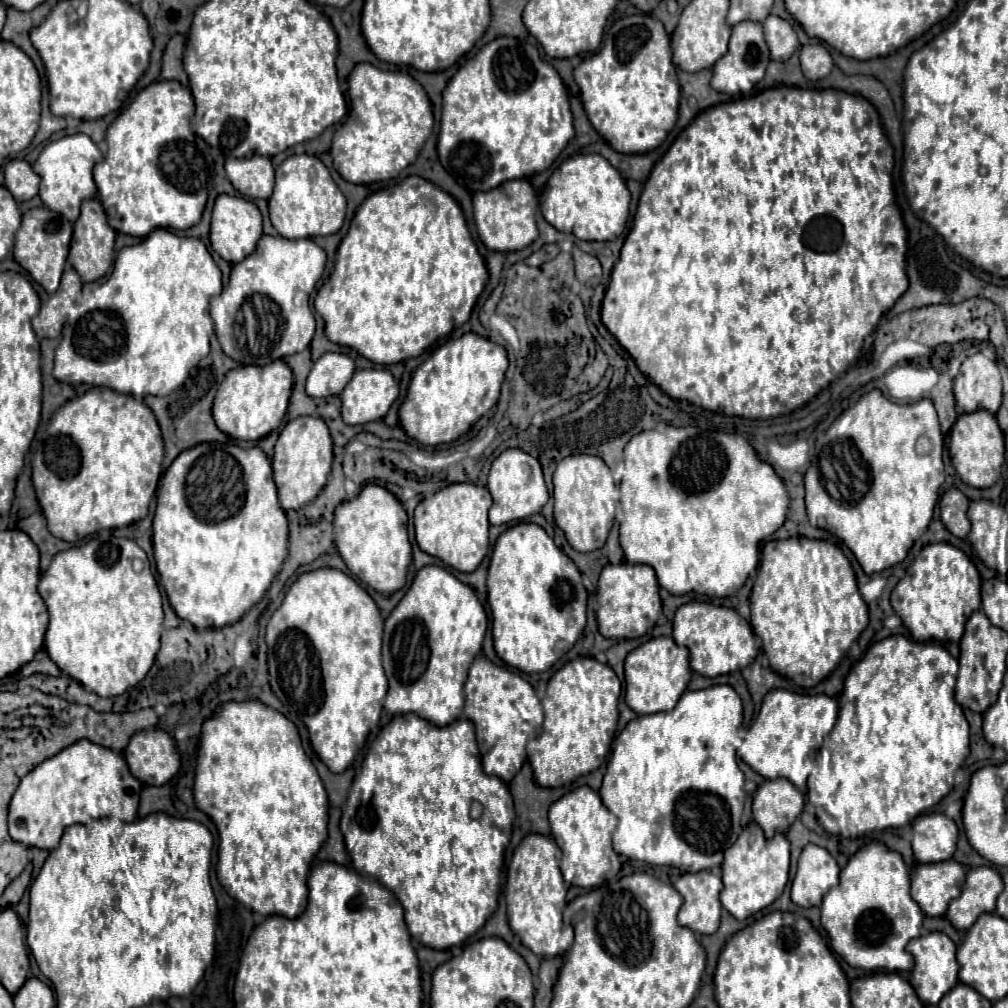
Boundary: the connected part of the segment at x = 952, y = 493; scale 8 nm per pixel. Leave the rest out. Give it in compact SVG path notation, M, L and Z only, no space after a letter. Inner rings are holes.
M952 487L948 489L942 499L940 499L940 517L942 517L942 523L946 525L946 529L950 533L954 533L956 537L966 537L968 531L970 531L970 521L966 517L966 511L968 511L968 497Z

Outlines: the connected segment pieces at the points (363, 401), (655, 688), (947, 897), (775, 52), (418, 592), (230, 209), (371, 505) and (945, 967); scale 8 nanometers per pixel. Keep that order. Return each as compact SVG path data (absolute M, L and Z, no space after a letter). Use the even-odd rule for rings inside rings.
M360 369L340 395L342 419L348 425L364 425L382 419L398 395L398 381L388 369Z
M654 637L626 657L626 705L638 715L670 711L690 681L690 651L678 647L672 637Z
M954 861L916 865L912 869L912 899L930 917L946 913L952 899L962 891L966 869Z
M768 15L766 21L764 21L764 35L766 35L766 43L770 47L770 53L772 53L772 59L778 59L778 61L784 61L788 59L796 47L798 47L798 37L796 37L796 31L792 29L792 25L778 17L778 15Z
M440 565L422 567L406 595L394 607L390 617L384 623L384 643L382 643L382 665L388 677L388 693L384 697L384 709L400 713L416 713L430 723L446 725L460 717L464 709L464 685L470 663L482 649L482 639L488 627L488 617L478 601L474 589L458 581L448 569Z
M218 195L212 211L212 225L210 225L210 245L212 249L226 259L228 263L238 263L250 251L254 251L258 239L262 237L262 215L258 207L244 197L232 197L232 195Z
M370 483L358 493L358 497L336 507L334 541L350 573L368 587L380 593L394 593L406 583L406 571L412 561L408 513L386 487Z
M934 931L934 933L924 933L916 939L912 939L908 943L908 951L914 957L914 967L910 971L912 987L916 989L922 1003L926 1003L926 1005L938 1003L942 999L942 995L946 995L950 991L950 987L954 987L958 983L958 961L954 957L956 945L952 943L952 939L946 933Z

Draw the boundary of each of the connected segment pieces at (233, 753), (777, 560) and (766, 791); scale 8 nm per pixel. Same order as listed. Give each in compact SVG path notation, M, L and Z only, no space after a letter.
M260 701L226 703L226 705L222 705L216 711L216 715L210 717L204 723L204 727L202 727L202 743L200 743L200 755L198 755L198 767L196 767L194 797L196 797L198 809L204 811L206 815L210 815L212 821L216 823L216 827L218 827L220 845L218 845L216 873L218 873L218 881L228 891L228 895L232 895L234 899L238 899L240 903L244 903L246 907L254 909L260 915L298 917L304 911L304 907L306 907L306 877L308 877L310 861L314 859L314 855L318 853L320 845L328 837L328 833L326 833L326 825L328 825L328 795L326 795L326 789L324 789L324 785L322 785L322 781L318 777L316 767L312 765L312 761L306 757L306 753L302 749L300 735L298 735L298 729L294 727L294 723L288 721L282 713L274 711L272 707L262 705Z
M808 537L771 540L762 548L762 555L764 561L760 561L758 577L750 595L750 625L760 637L762 649L774 671L794 679L800 687L814 687L832 673L868 625L868 605L858 591L850 561L840 547L830 541Z
M786 779L764 781L752 799L754 819L764 829L766 837L772 837L776 831L786 833L794 819L802 813L802 807L804 797Z

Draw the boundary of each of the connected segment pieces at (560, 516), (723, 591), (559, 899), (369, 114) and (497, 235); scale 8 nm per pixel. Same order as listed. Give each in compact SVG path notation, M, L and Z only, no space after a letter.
M572 455L554 471L554 521L576 551L594 551L606 543L616 515L616 483L612 471L596 455Z
M662 425L642 431L626 443L620 505L624 511L620 545L628 563L650 565L656 571L660 587L672 595L694 591L708 597L728 597L758 567L762 541L782 527L788 511L788 491L772 465L762 461L744 437L702 431L696 425Z
M532 833L522 839L518 849L514 851L510 869L508 869L508 881L506 881L506 903L508 903L508 923L512 931L522 939L522 943L532 949L538 957L556 957L568 951L570 943L574 941L574 929L570 925L564 925L562 911L566 905L566 891L568 885L562 879L560 871L560 855L558 847L554 847L554 839L546 835Z
M358 63L348 75L348 95L350 95L350 113L344 125L334 133L332 139L332 161L334 169L350 183L374 183L398 177L398 173L416 161L420 149L432 133L434 117L428 95L424 87L404 71L382 71L370 63Z
M510 179L496 189L474 193L474 221L482 243L492 251L518 251L538 237L536 193L528 179Z

